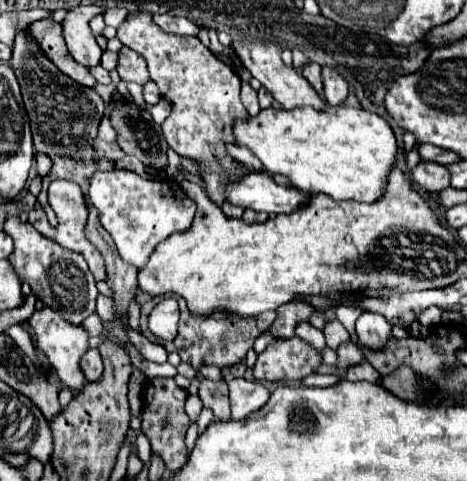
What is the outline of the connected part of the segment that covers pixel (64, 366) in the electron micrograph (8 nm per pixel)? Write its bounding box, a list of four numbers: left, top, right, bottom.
[27,306,89,392]

